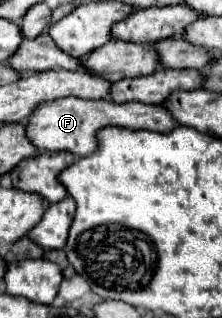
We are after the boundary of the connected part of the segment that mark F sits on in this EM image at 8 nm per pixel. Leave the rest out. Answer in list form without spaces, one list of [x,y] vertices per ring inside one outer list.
[[[60,98],[38,106],[28,120],[28,138],[48,152],[72,152],[74,156],[90,156],[98,148],[98,130],[106,126],[146,128],[156,132],[172,132],[176,120],[164,106],[152,106],[142,102],[112,102],[112,100],[84,100],[84,98]]]

